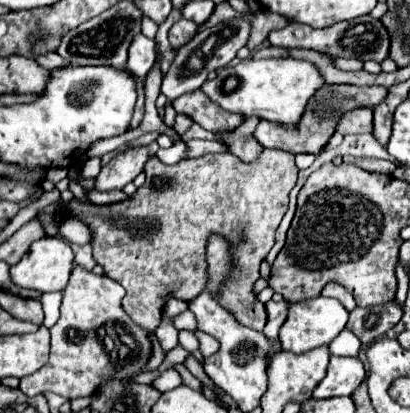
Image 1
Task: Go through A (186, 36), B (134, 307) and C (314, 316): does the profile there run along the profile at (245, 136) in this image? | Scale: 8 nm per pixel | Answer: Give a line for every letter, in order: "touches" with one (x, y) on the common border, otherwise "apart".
A: apart
B: touches (243, 161)
C: apart

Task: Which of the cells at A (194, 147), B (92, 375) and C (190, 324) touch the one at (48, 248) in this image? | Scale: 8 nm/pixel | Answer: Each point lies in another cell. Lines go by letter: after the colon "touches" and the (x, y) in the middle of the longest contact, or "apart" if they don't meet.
A: apart
B: touches (68, 278)
C: apart

